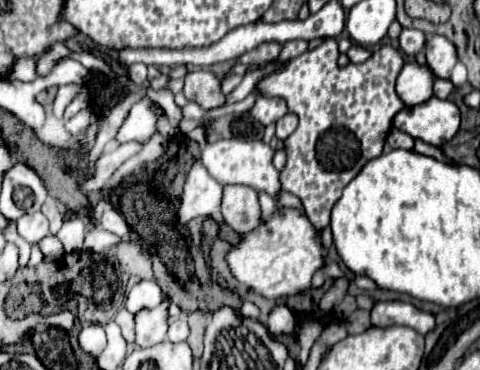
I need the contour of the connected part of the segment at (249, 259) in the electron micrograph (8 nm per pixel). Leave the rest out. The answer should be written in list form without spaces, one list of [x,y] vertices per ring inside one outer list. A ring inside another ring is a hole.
[[[277,205],[271,219],[261,219],[259,225],[247,233],[239,233],[239,243],[225,253],[231,275],[249,291],[271,299],[289,299],[305,291],[313,291],[313,275],[325,267],[327,255],[321,235],[301,209]]]

